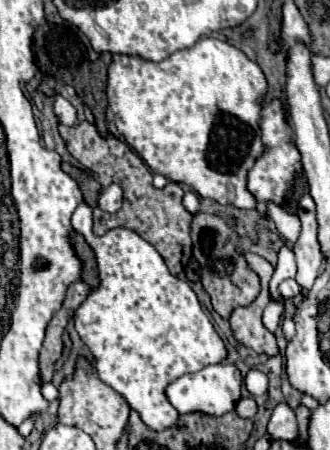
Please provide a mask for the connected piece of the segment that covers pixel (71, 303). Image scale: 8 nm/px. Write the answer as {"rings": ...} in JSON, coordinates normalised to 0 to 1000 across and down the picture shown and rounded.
{"rings":[[[212,644],[188,684],[170,693],[170,702],[158,702],[145,729],[139,729],[139,751],[133,751],[133,769],[121,778],[121,840],[127,849],[152,849],[158,827],[164,827],[164,809],[182,800],[194,760],[188,760],[188,742],[200,729],[200,716],[218,707],[224,689],[242,680],[242,662],[230,644]]]}

